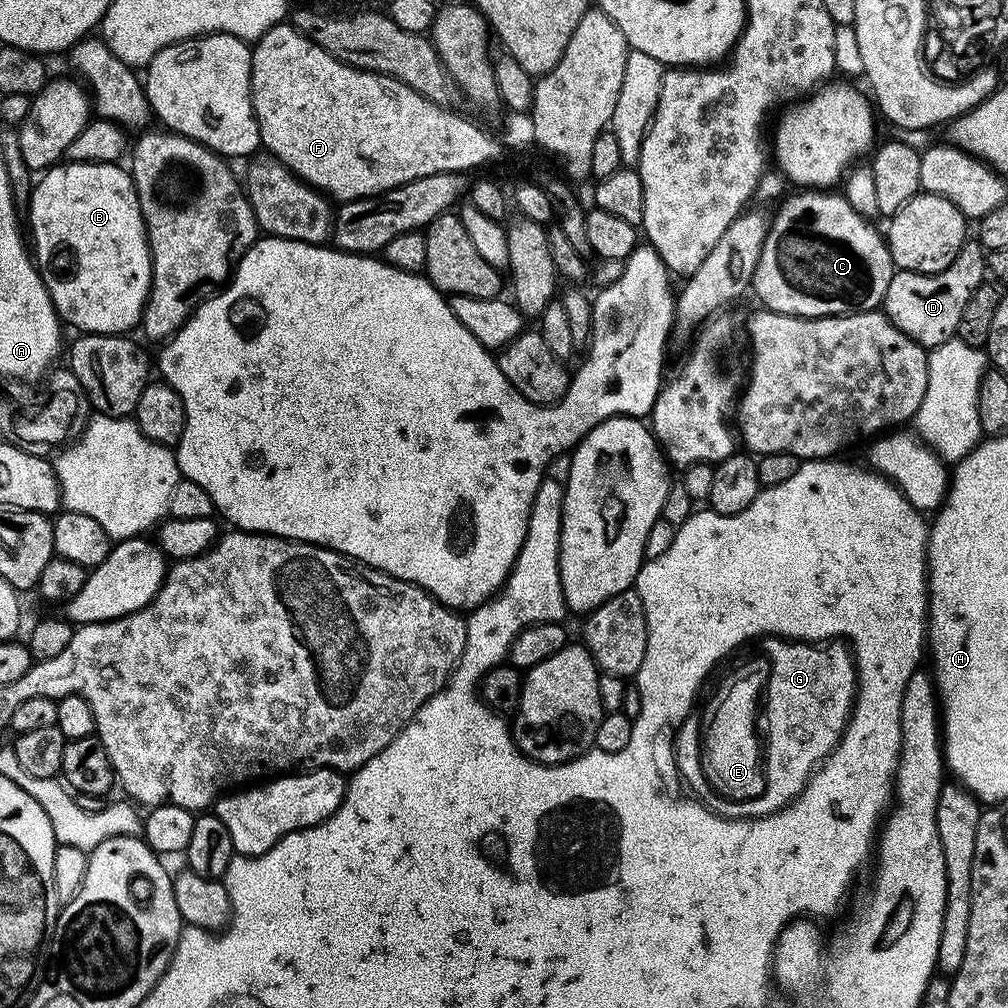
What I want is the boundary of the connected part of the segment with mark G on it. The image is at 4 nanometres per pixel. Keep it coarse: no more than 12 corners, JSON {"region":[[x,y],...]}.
{"region":[[754,639],[772,656],[766,718],[800,716],[768,740],[757,801],[730,819],[779,812],[840,740],[856,692],[841,641]]}

